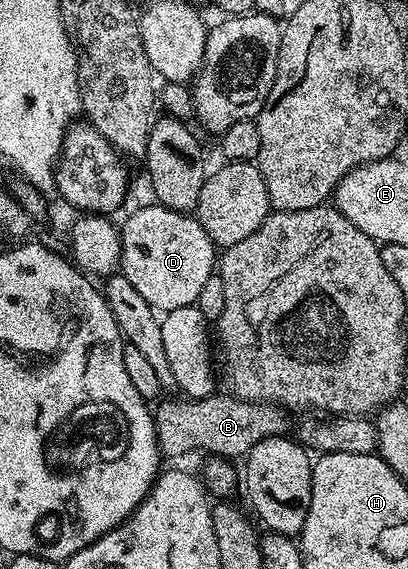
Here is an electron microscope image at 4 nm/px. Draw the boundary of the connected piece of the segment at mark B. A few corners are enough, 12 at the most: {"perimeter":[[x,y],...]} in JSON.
{"perimeter":[[230,393],[164,398],[159,454],[235,461],[288,434],[277,403]]}

